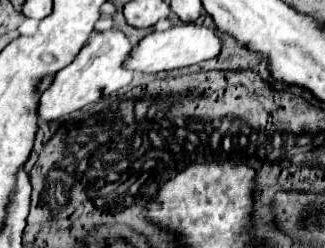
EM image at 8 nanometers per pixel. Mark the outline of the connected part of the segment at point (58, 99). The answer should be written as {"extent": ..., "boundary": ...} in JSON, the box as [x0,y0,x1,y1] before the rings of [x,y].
{"extent":[39,30,133,122],"boundary":[[[119,30],[99,32],[77,54],[77,58],[55,76],[55,86],[51,86],[47,92],[43,92],[41,104],[39,104],[39,118],[43,122],[57,120],[75,110],[81,110],[89,102],[97,102],[99,98],[125,88],[133,78],[133,72],[127,72],[121,68],[121,64],[129,52],[131,52],[131,44]]]}

